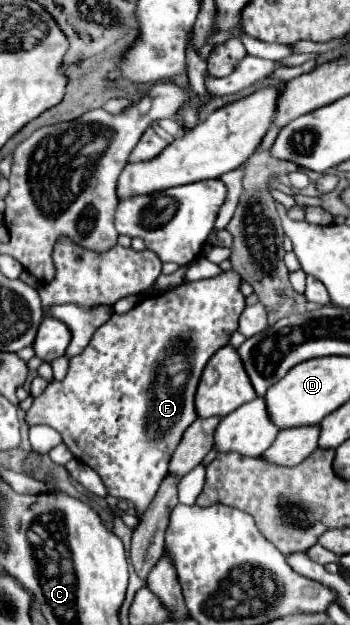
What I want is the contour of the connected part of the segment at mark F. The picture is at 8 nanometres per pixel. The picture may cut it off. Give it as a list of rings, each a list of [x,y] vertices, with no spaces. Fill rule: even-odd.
[[[229,270],[229,272],[221,272],[219,276],[215,278],[207,278],[207,280],[197,280],[197,282],[189,282],[189,284],[181,284],[173,290],[167,290],[165,294],[161,296],[149,296],[145,300],[141,300],[135,308],[131,308],[127,314],[113,314],[109,318],[107,324],[103,324],[95,336],[91,338],[91,344],[79,354],[79,356],[73,356],[71,358],[71,366],[69,366],[69,372],[67,376],[61,380],[61,382],[51,382],[45,392],[41,396],[37,396],[31,404],[31,408],[27,410],[25,414],[25,422],[27,426],[35,426],[35,424],[47,424],[51,428],[55,428],[61,436],[63,436],[63,442],[67,444],[67,448],[75,454],[75,458],[87,466],[91,466],[103,480],[107,492],[111,496],[117,496],[117,498],[123,498],[123,500],[129,500],[135,504],[135,510],[137,510],[137,516],[141,518],[143,512],[147,510],[147,506],[151,504],[153,496],[157,494],[157,488],[161,484],[161,480],[167,476],[169,472],[169,460],[177,448],[177,444],[181,442],[181,436],[185,432],[185,428],[189,428],[191,422],[195,422],[197,418],[197,412],[195,412],[195,392],[197,392],[197,384],[199,384],[199,378],[201,378],[201,372],[207,364],[207,360],[219,350],[223,348],[225,344],[229,344],[229,338],[231,334],[237,330],[237,322],[239,322],[239,316],[245,308],[245,296],[241,294],[241,276],[235,272],[235,270]]]

